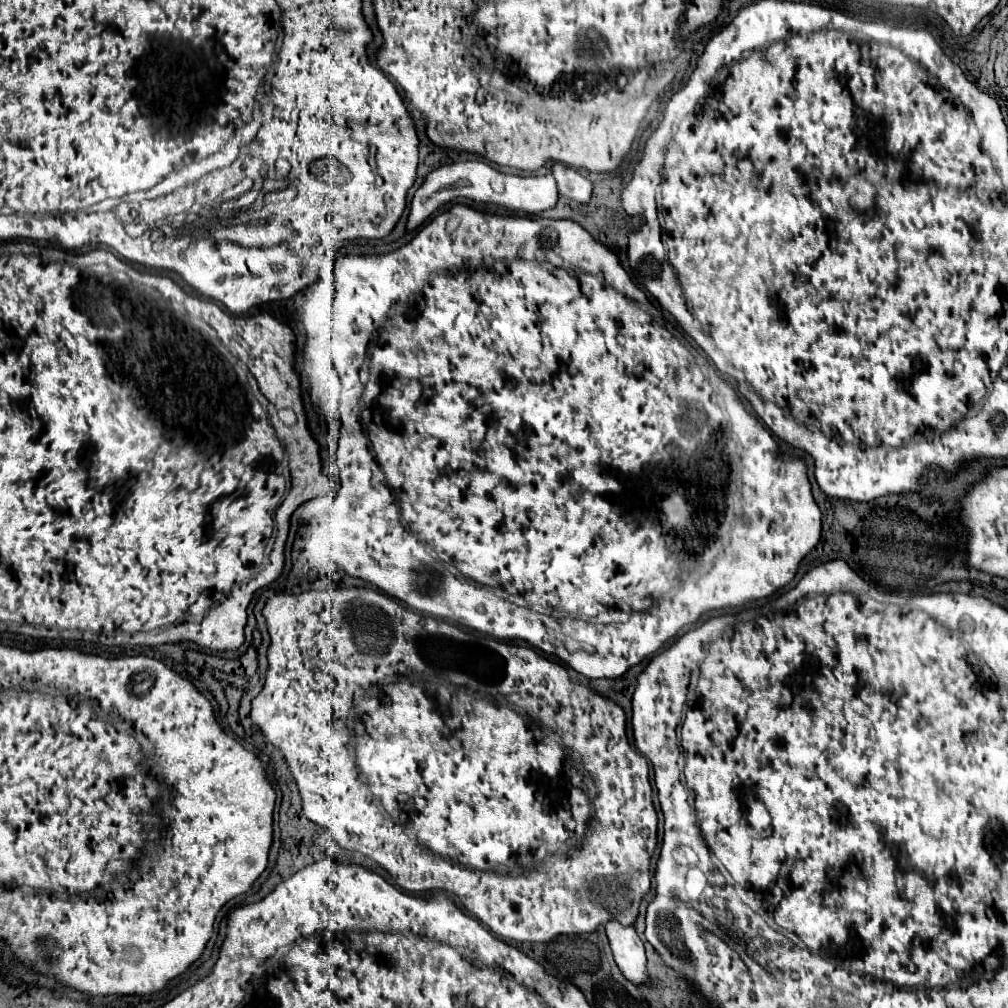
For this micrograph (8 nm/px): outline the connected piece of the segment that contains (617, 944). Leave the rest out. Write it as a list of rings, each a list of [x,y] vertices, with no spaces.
[[[609,923],[605,925],[605,931],[611,943],[615,963],[619,965],[625,979],[631,981],[635,987],[643,987],[649,981],[647,955],[643,941],[635,933],[635,927],[621,927],[619,923]]]

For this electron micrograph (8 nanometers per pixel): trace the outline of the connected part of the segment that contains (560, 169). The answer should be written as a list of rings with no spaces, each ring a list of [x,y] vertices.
[[[561,163],[553,165],[553,177],[557,179],[557,189],[561,191],[561,197],[567,197],[577,203],[589,203],[593,183],[587,177]]]

